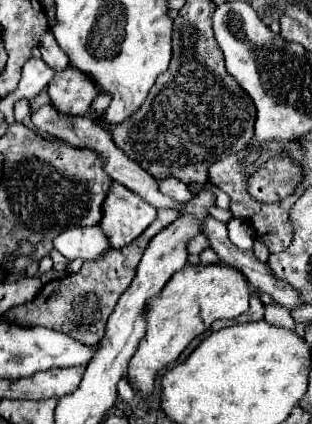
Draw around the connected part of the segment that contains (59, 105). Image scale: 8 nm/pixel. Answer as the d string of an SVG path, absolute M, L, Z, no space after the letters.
M67 67L51 79L49 97L59 113L79 117L87 115L93 99L97 97L97 87L83 73Z

